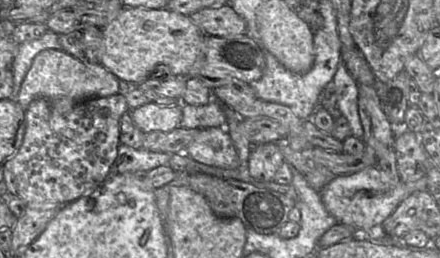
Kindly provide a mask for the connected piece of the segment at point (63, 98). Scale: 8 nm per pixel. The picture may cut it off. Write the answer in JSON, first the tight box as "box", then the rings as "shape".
{"box":[17,49,119,113],"shape":[[[60,49],[38,53],[27,72],[18,94],[17,103],[26,110],[36,98],[46,99],[59,113],[69,112],[77,103],[90,98],[107,97],[119,92],[119,79],[101,63],[82,62]]]}

